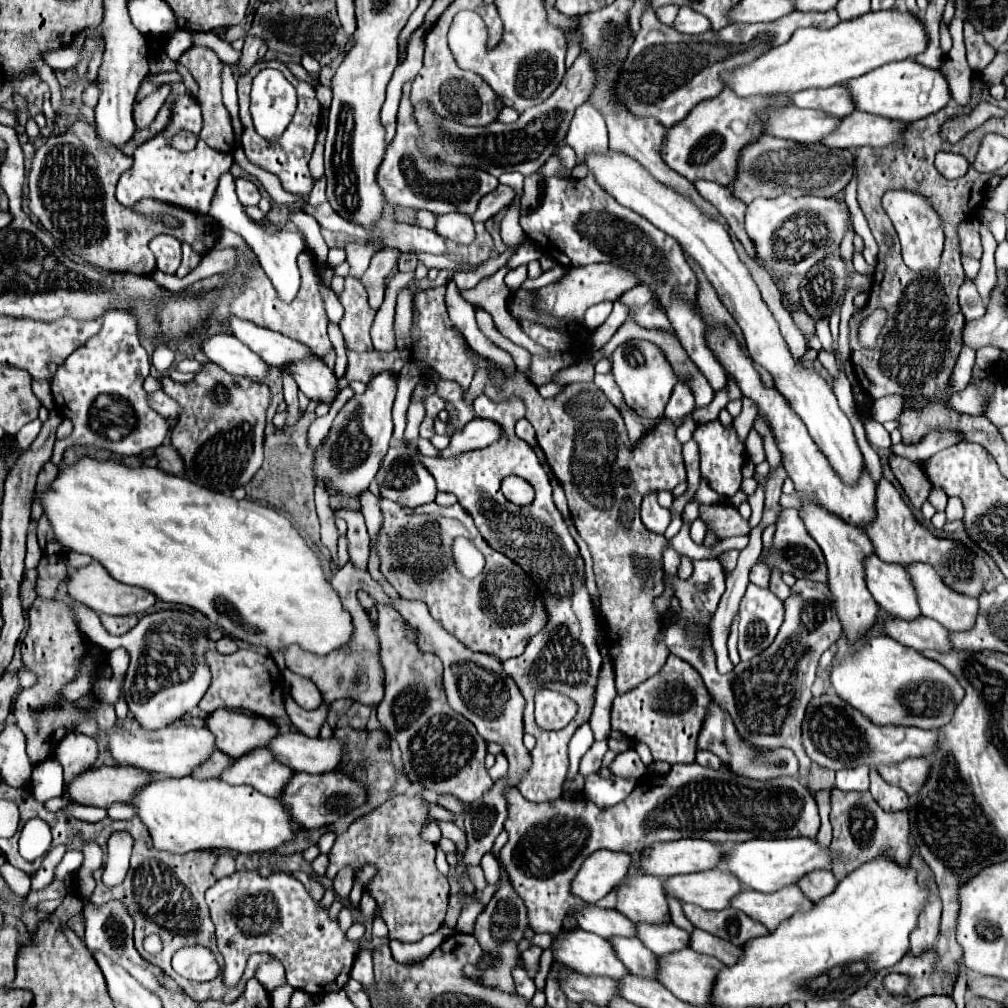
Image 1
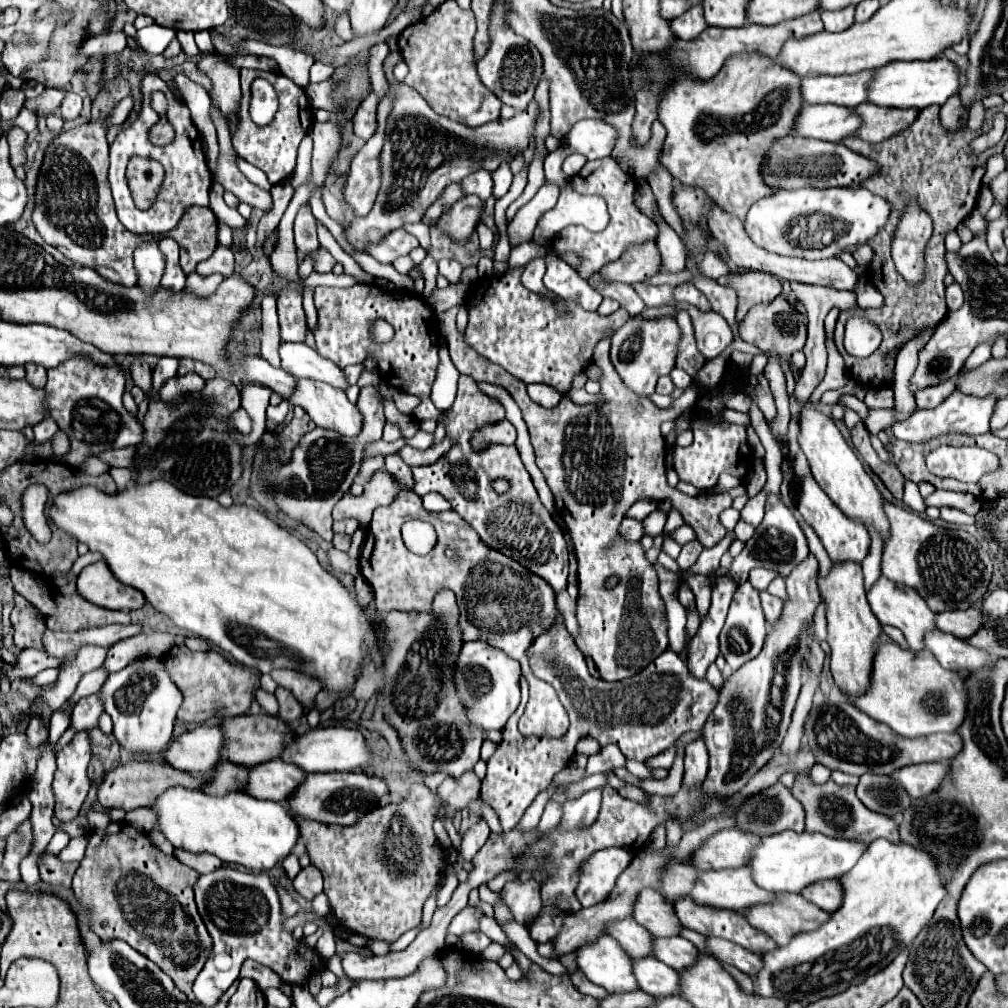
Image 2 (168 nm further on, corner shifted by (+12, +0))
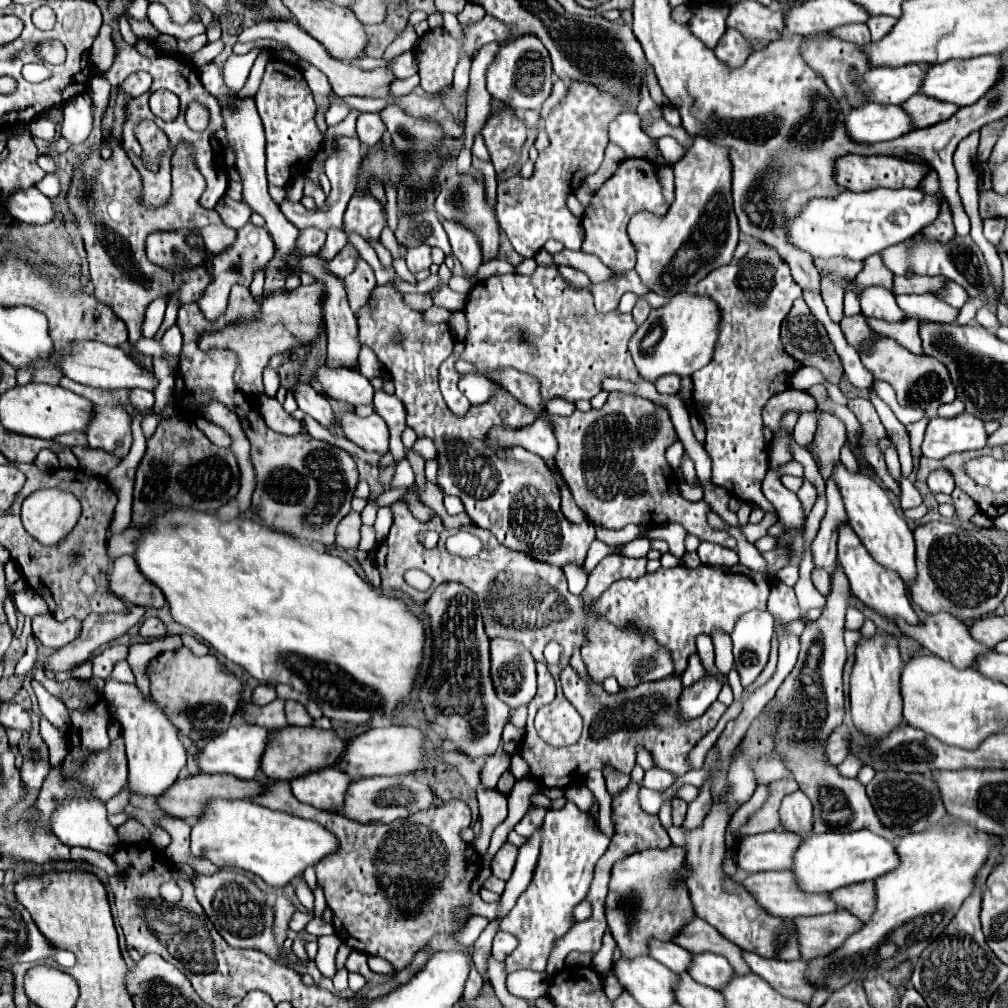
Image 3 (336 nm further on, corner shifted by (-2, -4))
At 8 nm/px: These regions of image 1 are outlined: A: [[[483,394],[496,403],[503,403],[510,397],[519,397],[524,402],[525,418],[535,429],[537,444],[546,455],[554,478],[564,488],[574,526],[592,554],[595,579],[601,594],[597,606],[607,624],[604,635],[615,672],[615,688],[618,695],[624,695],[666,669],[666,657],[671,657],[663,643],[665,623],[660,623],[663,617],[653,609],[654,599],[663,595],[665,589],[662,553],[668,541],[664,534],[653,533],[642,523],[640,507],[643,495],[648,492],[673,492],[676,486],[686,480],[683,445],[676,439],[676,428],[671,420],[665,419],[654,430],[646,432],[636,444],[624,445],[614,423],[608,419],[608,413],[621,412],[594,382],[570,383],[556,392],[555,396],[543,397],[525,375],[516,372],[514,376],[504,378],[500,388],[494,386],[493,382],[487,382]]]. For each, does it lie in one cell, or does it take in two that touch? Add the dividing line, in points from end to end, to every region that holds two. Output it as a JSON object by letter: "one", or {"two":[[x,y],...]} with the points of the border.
{"A":"one"}

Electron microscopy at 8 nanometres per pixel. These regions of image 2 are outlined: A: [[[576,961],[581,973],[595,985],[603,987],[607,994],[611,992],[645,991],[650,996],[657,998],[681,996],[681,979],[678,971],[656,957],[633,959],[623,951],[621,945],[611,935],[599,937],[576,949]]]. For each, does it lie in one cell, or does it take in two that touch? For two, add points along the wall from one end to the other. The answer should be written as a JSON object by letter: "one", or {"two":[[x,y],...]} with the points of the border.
{"A":{"two":[[633,959],[631,964],[632,970],[640,989]]}}

